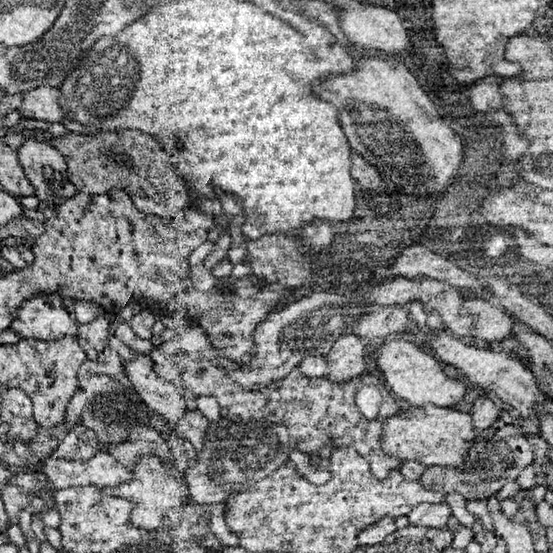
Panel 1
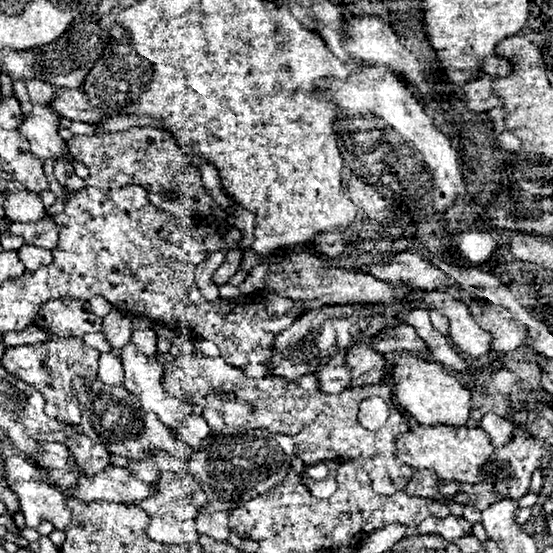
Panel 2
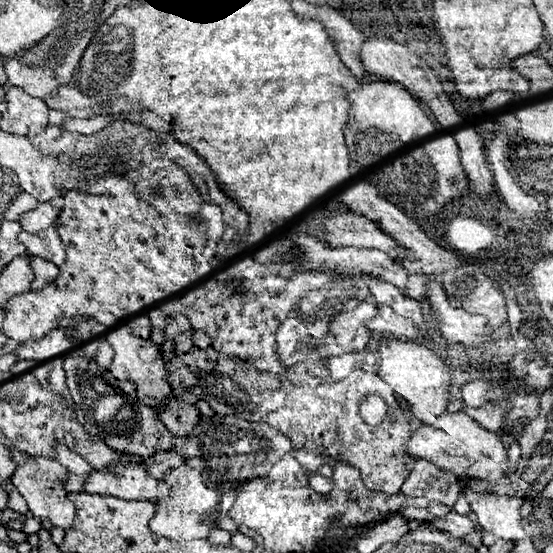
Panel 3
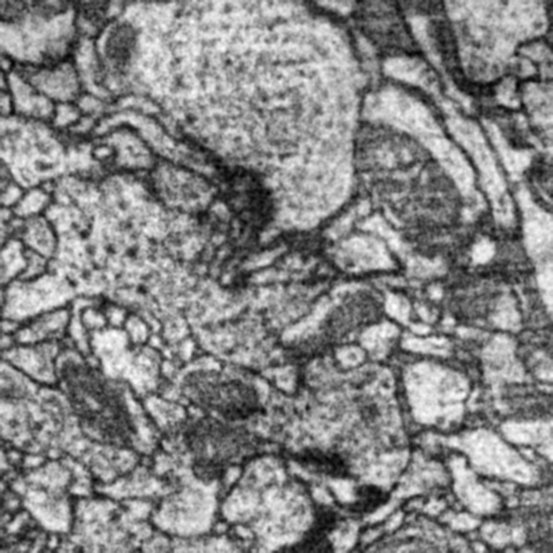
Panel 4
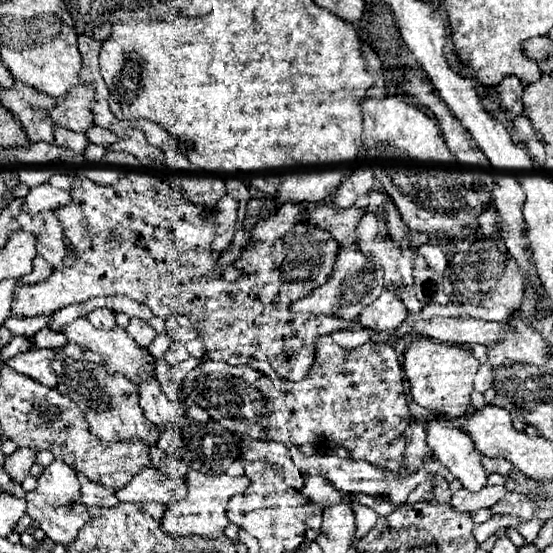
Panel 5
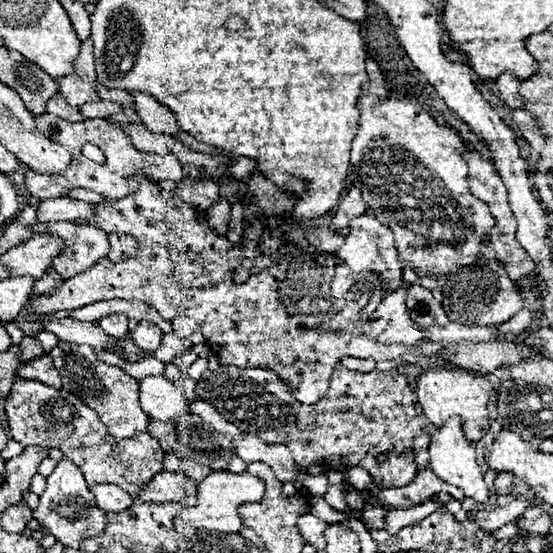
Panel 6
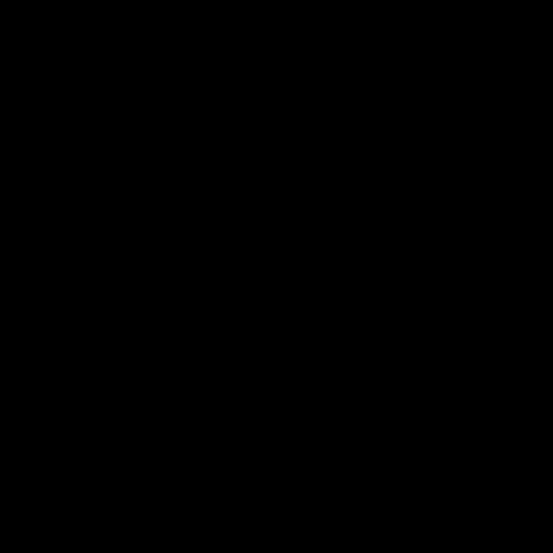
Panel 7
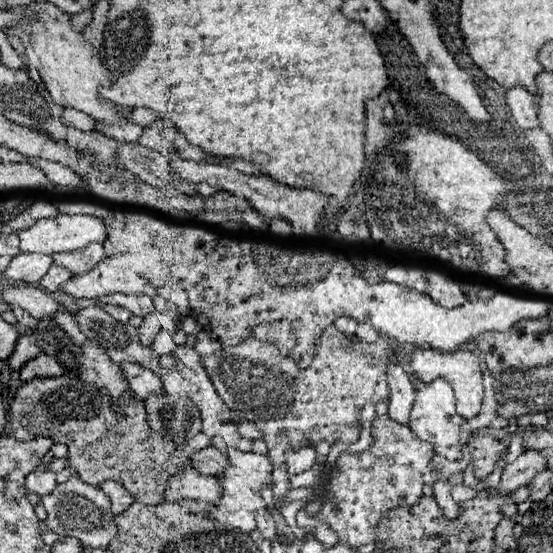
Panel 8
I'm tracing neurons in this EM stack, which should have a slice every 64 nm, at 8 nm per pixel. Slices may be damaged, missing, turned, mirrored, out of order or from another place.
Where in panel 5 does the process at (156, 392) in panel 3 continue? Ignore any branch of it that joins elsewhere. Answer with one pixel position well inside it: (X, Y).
(121, 355)

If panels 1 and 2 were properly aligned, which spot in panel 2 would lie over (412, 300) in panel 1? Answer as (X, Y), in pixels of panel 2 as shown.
(417, 313)

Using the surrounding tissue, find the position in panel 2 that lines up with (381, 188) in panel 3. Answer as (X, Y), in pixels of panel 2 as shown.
(390, 207)

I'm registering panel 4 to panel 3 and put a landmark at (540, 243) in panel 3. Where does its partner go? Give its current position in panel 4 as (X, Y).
(552, 255)

